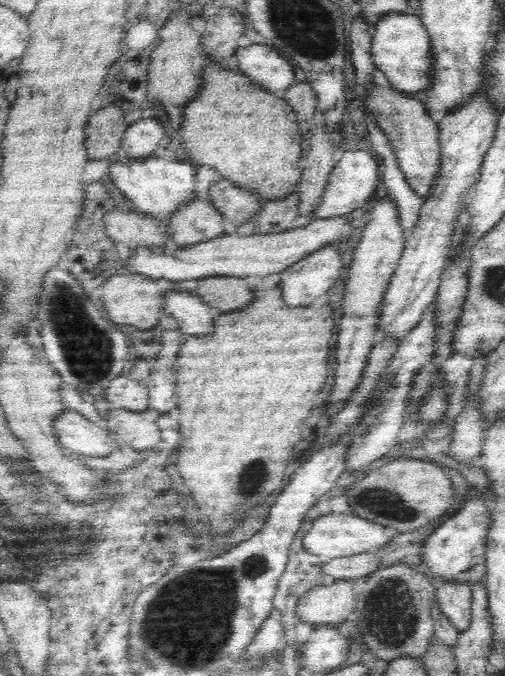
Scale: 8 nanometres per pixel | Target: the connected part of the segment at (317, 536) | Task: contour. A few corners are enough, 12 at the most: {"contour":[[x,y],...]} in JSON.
{"contour":[[355,513],[318,516],[304,534],[323,563],[390,542],[384,525]]}

